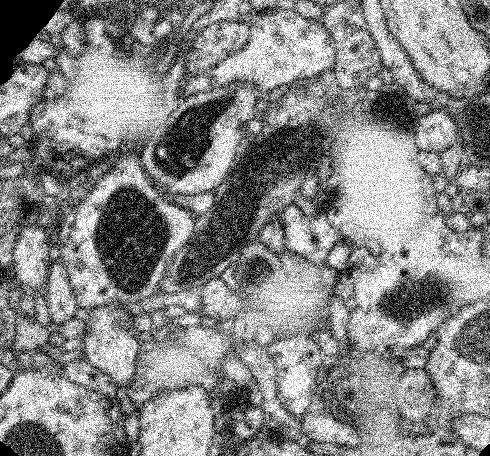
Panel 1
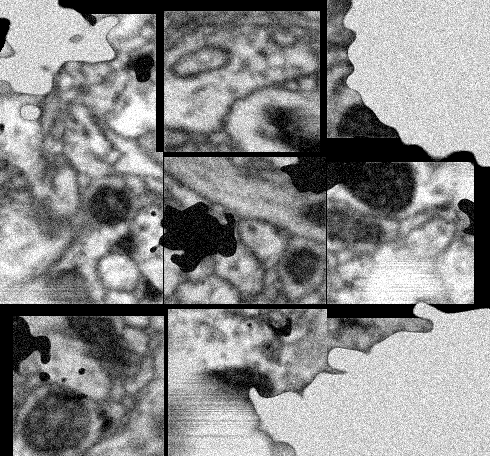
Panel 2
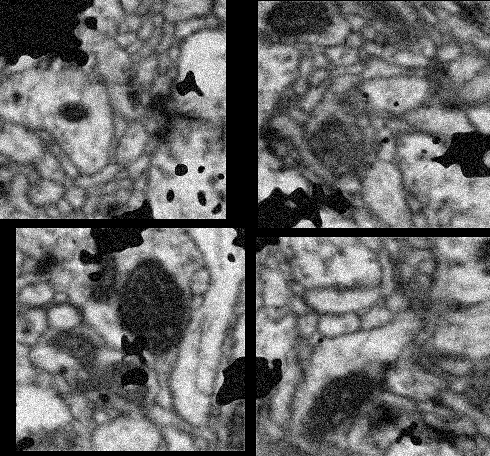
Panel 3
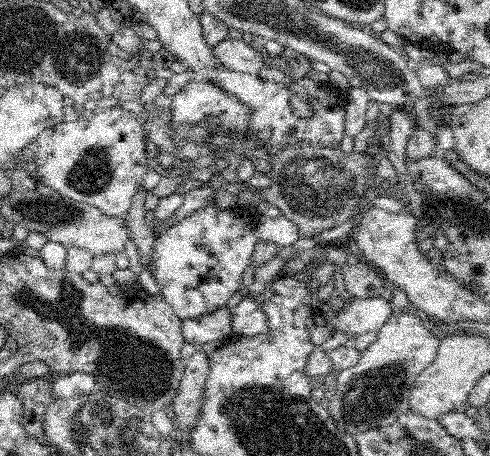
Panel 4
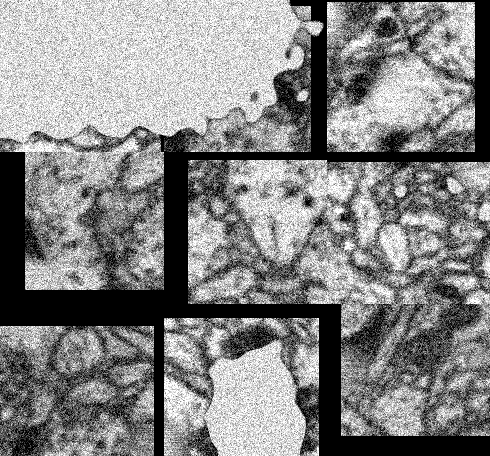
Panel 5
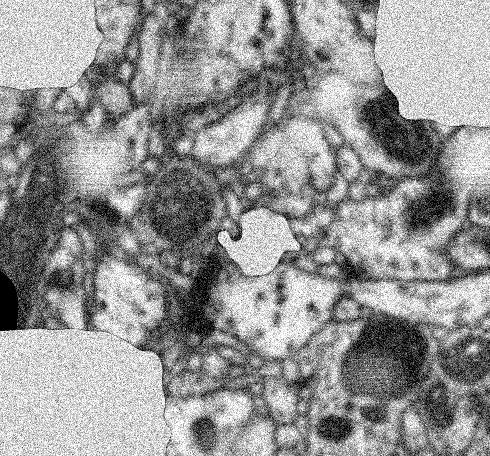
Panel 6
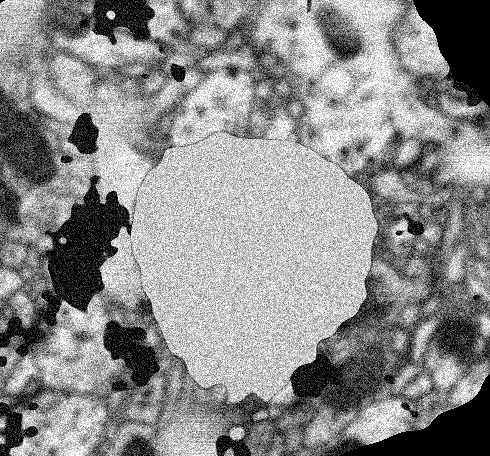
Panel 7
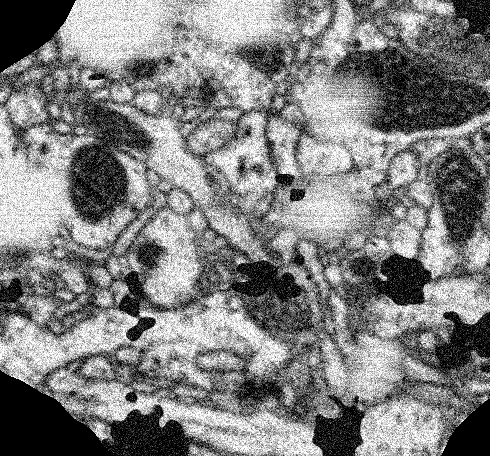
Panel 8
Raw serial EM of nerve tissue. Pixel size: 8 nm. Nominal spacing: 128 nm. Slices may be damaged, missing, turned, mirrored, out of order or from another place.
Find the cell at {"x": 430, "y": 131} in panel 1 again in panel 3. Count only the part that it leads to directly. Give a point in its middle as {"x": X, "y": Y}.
{"x": 336, "y": 301}

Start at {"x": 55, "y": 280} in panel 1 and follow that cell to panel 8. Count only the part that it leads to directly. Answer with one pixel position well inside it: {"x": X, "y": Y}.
{"x": 26, "y": 105}

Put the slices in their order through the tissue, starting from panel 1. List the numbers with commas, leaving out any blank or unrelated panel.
1, 2, 8, 4, 6, 3, 7, 5

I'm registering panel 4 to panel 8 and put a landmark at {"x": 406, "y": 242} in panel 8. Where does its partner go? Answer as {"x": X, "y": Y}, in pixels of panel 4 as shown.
{"x": 374, "y": 313}

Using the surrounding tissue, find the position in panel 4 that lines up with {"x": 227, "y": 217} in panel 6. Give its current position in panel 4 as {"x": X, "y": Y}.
{"x": 296, "y": 230}

